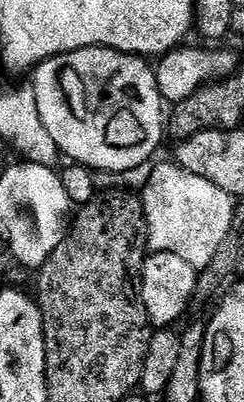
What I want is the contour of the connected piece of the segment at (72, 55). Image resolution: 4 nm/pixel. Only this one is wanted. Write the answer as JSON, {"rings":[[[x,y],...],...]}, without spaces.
{"rings":[[[101,46],[82,48],[40,63],[31,75],[30,83],[37,96],[42,123],[59,153],[75,165],[87,166],[93,172],[109,170],[112,174],[124,174],[127,170],[138,169],[143,162],[151,163],[152,153],[166,138],[166,103],[160,95],[153,63],[147,58]]]}

